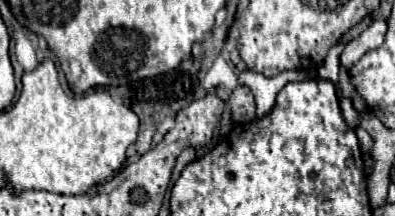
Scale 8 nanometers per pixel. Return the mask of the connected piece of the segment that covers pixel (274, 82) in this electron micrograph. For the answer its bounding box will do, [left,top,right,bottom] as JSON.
[239,70,305,118]

